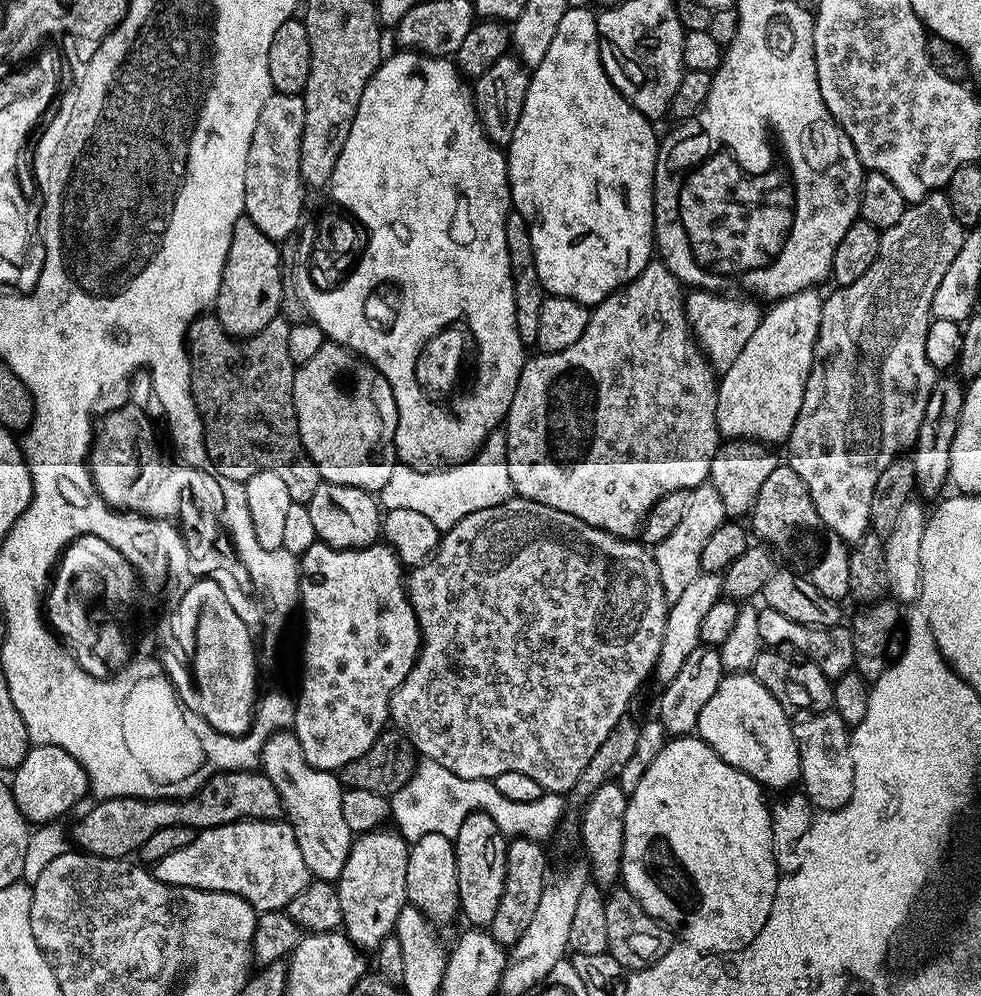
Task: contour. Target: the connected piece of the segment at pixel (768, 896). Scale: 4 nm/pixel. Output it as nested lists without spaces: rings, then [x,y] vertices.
[[[692,734],[669,739],[654,762],[651,762],[650,768],[646,770],[636,791],[629,795],[624,819],[624,845],[622,846],[622,866],[620,867],[623,887],[628,888],[630,894],[634,894],[634,898],[638,898],[638,902],[642,906],[642,910],[646,910],[646,914],[650,914],[661,924],[668,925],[679,935],[681,932],[684,935],[683,943],[696,948],[699,952],[705,954],[740,952],[746,946],[750,946],[750,942],[754,942],[754,938],[758,938],[762,926],[766,926],[766,922],[770,918],[770,910],[776,897],[776,883],[779,882],[782,873],[776,864],[774,842],[772,841],[772,813],[769,801],[764,801],[764,795],[766,795],[765,789],[754,777],[727,764],[710,744],[704,743],[703,740]]]

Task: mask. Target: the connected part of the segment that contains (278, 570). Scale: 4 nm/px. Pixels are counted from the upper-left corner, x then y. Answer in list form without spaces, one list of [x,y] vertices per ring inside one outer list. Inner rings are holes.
[[[220,476],[222,494],[224,495],[224,511],[222,515],[222,528],[232,539],[236,547],[236,556],[240,559],[242,567],[248,571],[247,579],[253,585],[258,583],[258,578],[264,582],[266,588],[272,588],[271,596],[276,596],[274,604],[298,604],[300,599],[300,561],[293,552],[284,548],[278,550],[262,550],[258,546],[258,538],[254,535],[254,524],[250,522],[250,506],[246,506],[246,490],[243,483],[232,476]]]

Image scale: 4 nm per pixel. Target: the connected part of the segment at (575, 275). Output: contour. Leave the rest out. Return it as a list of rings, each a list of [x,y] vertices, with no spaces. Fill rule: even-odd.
[[[591,7],[568,8],[562,14],[562,22],[558,22],[558,30],[550,41],[550,50],[546,50],[546,58],[531,69],[526,98],[522,106],[522,114],[518,118],[518,127],[514,130],[514,138],[506,145],[508,158],[508,185],[512,191],[512,208],[526,218],[530,226],[530,242],[534,246],[534,262],[538,270],[538,278],[542,282],[545,293],[553,296],[574,298],[580,304],[595,306],[601,304],[608,295],[624,287],[629,280],[636,280],[642,270],[654,256],[654,217],[652,215],[652,187],[656,173],[656,150],[658,135],[653,121],[643,116],[640,111],[627,100],[610,82],[606,70],[600,61],[600,35],[596,25],[597,13]]]

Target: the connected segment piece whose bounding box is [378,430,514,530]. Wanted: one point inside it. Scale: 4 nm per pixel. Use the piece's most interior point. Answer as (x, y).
(446, 495)

